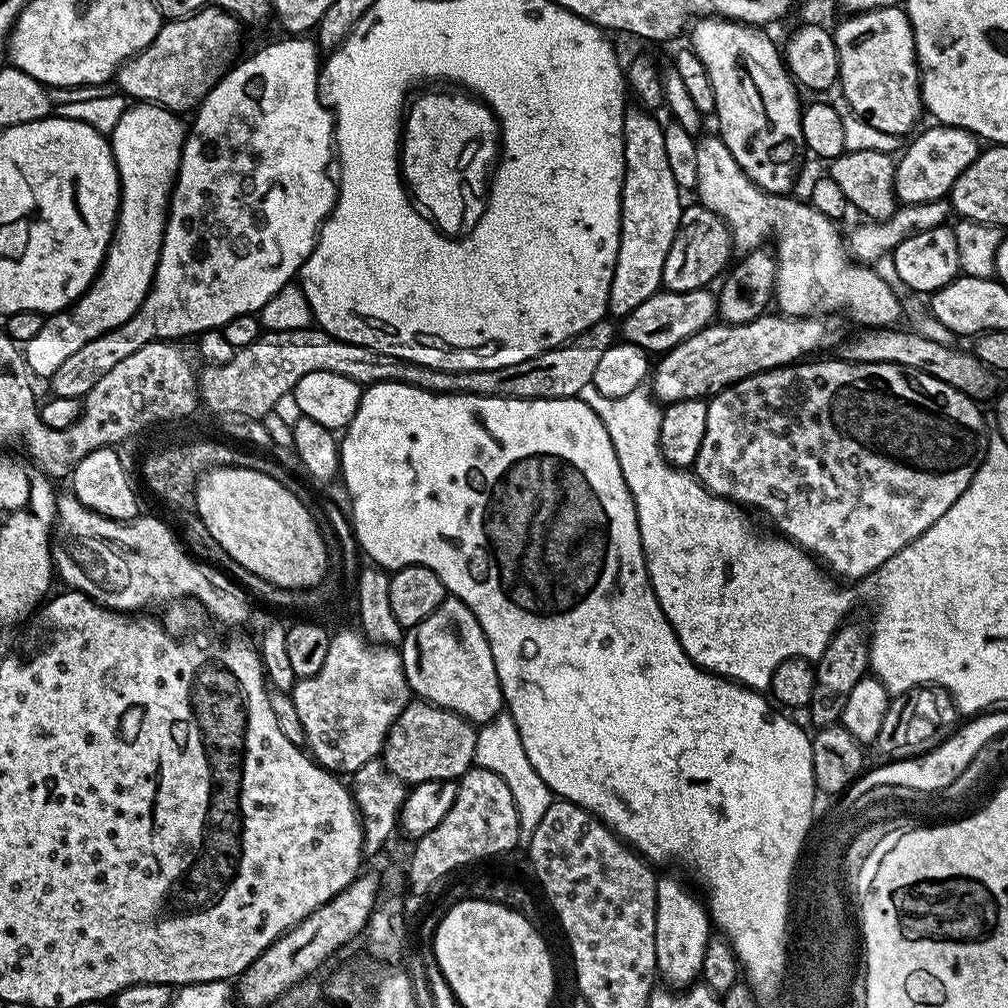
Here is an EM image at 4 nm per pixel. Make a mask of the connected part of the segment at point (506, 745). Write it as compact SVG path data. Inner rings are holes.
M506 710L500 711L490 722L479 725L476 733L475 767L494 770L506 786L510 786L510 794L514 797L514 806L518 810L518 830L520 844L528 845L532 840L534 830L538 830L538 822L546 815L546 810L552 805L554 794L542 782L538 770L530 766L530 758L526 758L526 750L522 750L522 738L518 734L518 726L514 718Z

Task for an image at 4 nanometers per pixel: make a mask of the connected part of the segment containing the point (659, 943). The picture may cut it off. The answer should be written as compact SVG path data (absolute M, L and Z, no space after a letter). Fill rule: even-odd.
M661 875L657 879L654 918L656 970L659 979L676 990L683 990L700 980L702 957L710 935L710 917L705 901L697 893L696 896L682 881L672 876Z

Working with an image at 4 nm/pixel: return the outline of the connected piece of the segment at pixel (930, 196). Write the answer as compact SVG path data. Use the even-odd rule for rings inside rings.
M931 127L921 136L913 135L912 145L909 143L899 157L896 165L896 198L900 204L945 199L951 193L962 170L969 168L982 151L977 137L964 128Z

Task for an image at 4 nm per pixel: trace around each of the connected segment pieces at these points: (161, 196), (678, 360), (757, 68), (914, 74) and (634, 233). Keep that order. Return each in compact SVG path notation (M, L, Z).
M133 103L114 126L110 143L120 175L120 209L96 279L76 303L63 312L45 317L41 330L23 345L24 360L35 377L51 379L58 366L96 335L122 326L142 306L152 289L160 261L168 205L186 139L186 124L161 104Z
M765 314L754 318L745 324L726 324L712 322L707 328L698 329L692 336L682 343L674 346L659 357L660 362L655 363L654 371L650 376L650 391L661 405L667 406L674 402L682 402L686 398L699 400L717 396L723 388L730 388L739 380L750 378L759 372L769 372L775 368L786 368L789 364L803 361L811 352L819 348L828 348L831 344L839 345L840 324L839 319L822 316L785 316L783 314Z
M700 18L691 25L691 32L690 47L698 54L698 58L702 58L702 66L706 66L706 74L710 74L710 86L714 86L714 116L715 119L720 119L718 135L730 154L734 154L734 162L738 162L744 173L764 191L791 193L796 171L800 168L800 152L805 151L800 121L802 103L796 97L797 85L778 51L778 44L776 48L775 42L764 33L767 31L751 24L738 24L734 20Z
M903 7L894 8L875 8L869 12L858 12L848 14L843 17L845 20L841 22L837 28L834 28L834 39L836 49L838 50L838 58L840 59L840 79L838 88L841 88L842 99L849 105L852 111L862 120L868 123L875 130L882 131L884 134L890 134L901 138L907 137L913 131L912 127L920 120L920 112L925 111L924 99L920 96L920 63L916 60L916 47L914 46L914 32L908 21L907 11Z
M639 106L629 107L624 114L624 185L620 195L620 249L608 295L608 312L613 317L617 316L616 318L628 316L636 306L641 306L651 295L661 291L662 266L666 266L666 254L670 246L674 246L674 238L678 234L682 190L678 182L674 182L674 174L666 158L664 124L652 116L655 115L651 111Z

